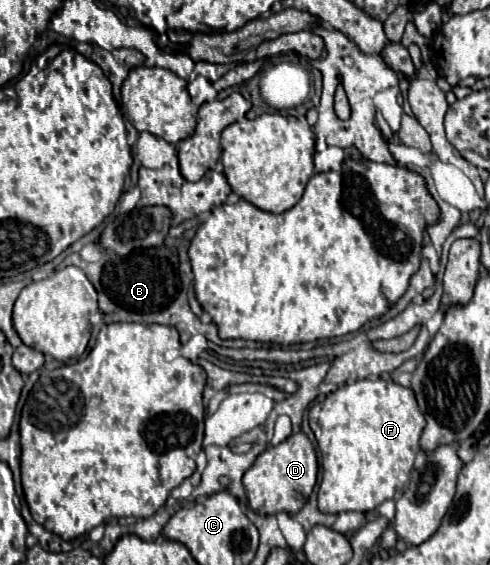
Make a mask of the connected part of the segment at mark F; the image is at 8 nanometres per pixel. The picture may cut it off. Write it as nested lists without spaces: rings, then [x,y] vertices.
[[[382,378],[348,382],[316,402],[308,420],[322,452],[320,512],[370,512],[404,490],[420,448],[420,434],[426,426],[410,388]]]

